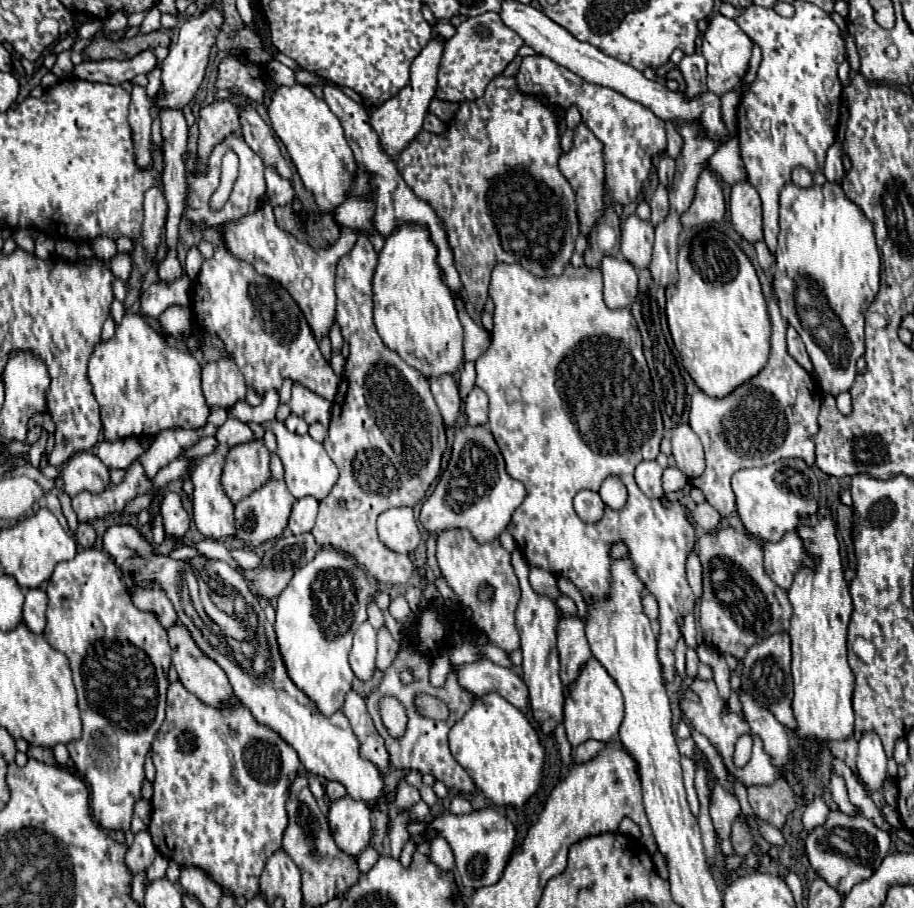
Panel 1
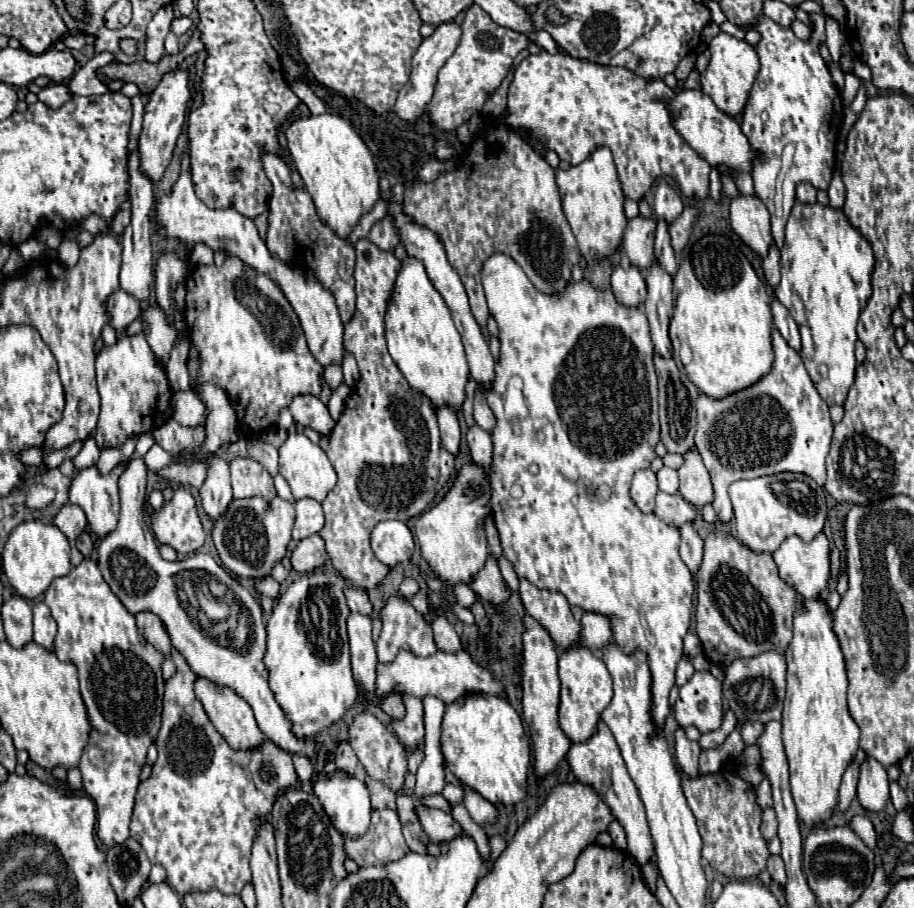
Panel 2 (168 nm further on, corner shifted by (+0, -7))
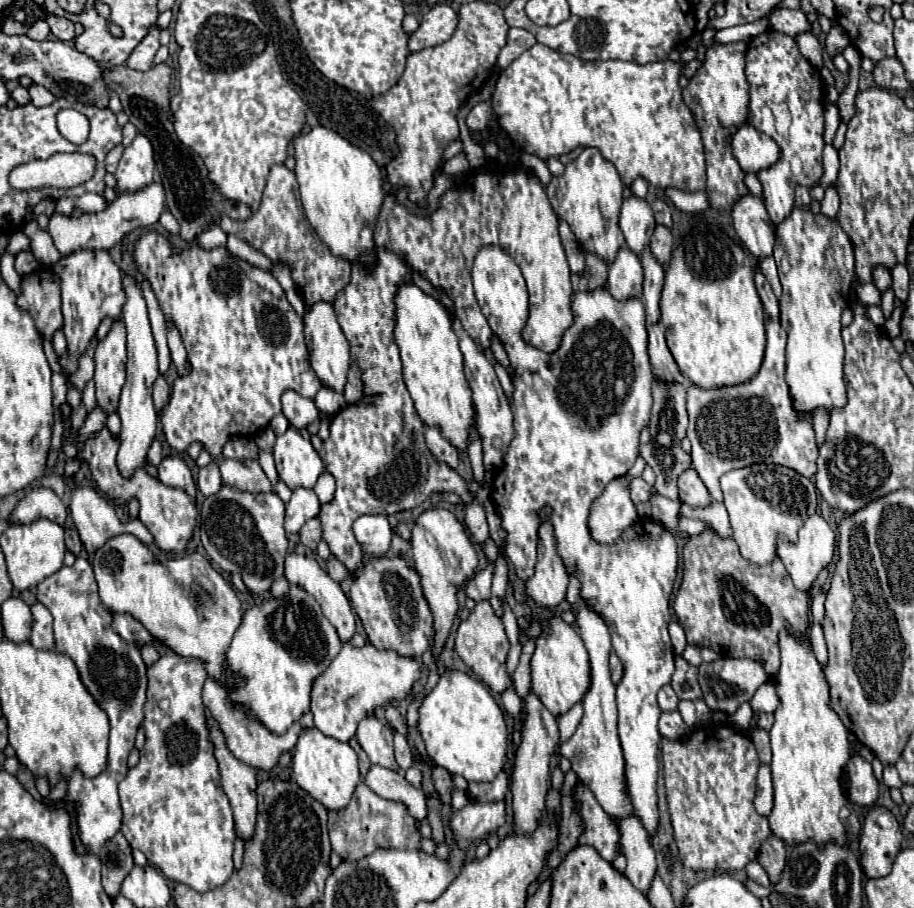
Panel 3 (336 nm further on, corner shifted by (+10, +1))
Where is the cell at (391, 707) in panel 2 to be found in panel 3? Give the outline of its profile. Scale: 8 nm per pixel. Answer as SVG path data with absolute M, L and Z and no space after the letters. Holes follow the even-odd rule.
M386 706L386 720L388 720L400 734L406 734L406 732L408 732L408 730L406 730L406 720L400 716L398 708Z

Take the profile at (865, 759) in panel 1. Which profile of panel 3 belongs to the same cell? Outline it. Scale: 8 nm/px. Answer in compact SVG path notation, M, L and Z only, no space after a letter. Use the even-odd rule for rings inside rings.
M850 740L854 746L854 752L848 760L848 768L846 768L846 794L850 798L850 802L870 808L874 806L876 798L878 798L878 782L872 774L872 766L868 760L862 758L860 754L860 744L858 740Z

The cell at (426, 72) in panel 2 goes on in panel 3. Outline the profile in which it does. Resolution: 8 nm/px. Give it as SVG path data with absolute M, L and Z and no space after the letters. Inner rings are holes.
M434 4L422 18L420 28L410 36L408 50L422 50L428 46L438 46L440 42L446 42L458 24L458 12L446 4Z

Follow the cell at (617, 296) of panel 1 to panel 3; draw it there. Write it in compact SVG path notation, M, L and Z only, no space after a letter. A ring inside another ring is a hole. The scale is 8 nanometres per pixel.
M622 246L618 250L614 264L610 266L606 288L616 300L640 298L642 280L644 280L644 268L642 268L640 258L628 246Z

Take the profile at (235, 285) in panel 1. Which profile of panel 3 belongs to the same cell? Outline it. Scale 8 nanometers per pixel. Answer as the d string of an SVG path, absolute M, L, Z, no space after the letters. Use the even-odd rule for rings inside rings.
M150 230L146 232L144 236L140 236L136 242L134 242L134 262L136 266L140 268L140 272L150 280L152 284L152 290L156 292L156 298L160 302L160 308L166 316L168 322L172 322L178 330L180 330L180 336L182 336L182 342L188 350L188 362L192 366L190 374L186 376L180 376L176 378L174 386L172 386L172 396L170 396L170 402L164 410L164 416L162 416L162 428L164 428L164 436L166 436L166 442L170 444L170 448L178 450L178 452L186 452L188 446L192 442L200 442L204 446L204 450L208 450L214 458L222 458L222 448L226 444L228 438L232 436L250 436L250 434L256 434L260 432L262 428L268 426L268 422L272 420L272 416L276 416L280 412L280 396L282 392L286 390L296 390L300 396L304 398L314 398L318 388L322 386L320 380L316 378L312 366L310 366L310 360L308 360L308 348L306 348L306 342L304 342L304 330L302 330L302 318L294 312L294 308L288 304L278 280L270 274L270 272L264 272L264 270L258 270L256 266L248 264L246 260L242 258L236 258L228 252L226 246L218 246L218 248L212 248L212 250L206 250L198 244L192 244L180 252L174 252L168 236L156 232L156 230Z

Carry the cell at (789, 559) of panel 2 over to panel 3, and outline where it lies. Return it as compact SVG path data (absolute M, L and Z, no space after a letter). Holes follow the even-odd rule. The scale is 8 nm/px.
M814 514L804 522L804 526L798 530L798 542L796 544L786 542L786 540L778 542L778 556L780 556L782 564L786 566L794 586L804 590L804 592L810 590L816 576L832 562L834 550L836 550L836 534L820 514Z

